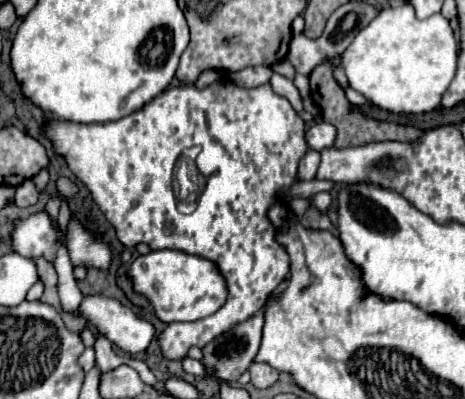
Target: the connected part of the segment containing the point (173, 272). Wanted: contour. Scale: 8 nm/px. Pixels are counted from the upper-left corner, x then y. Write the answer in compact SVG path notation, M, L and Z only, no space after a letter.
M152 250L138 256L130 270L134 292L146 296L162 322L192 322L214 314L226 302L226 282L214 262L180 250Z

